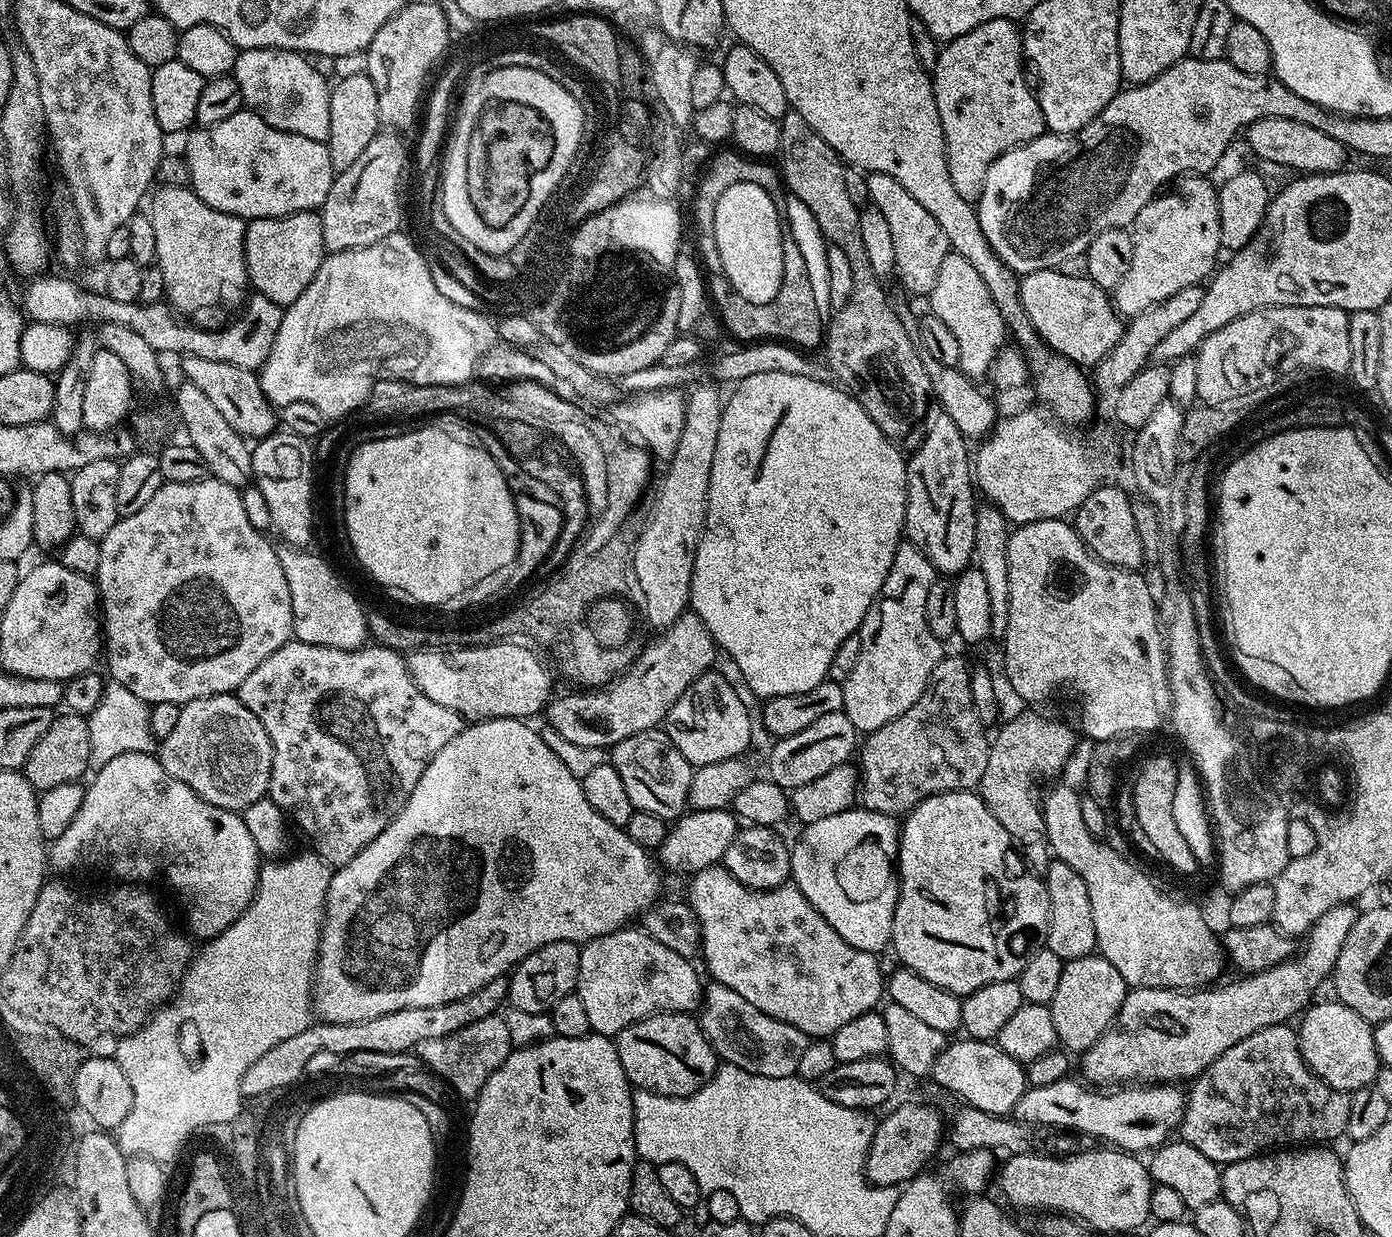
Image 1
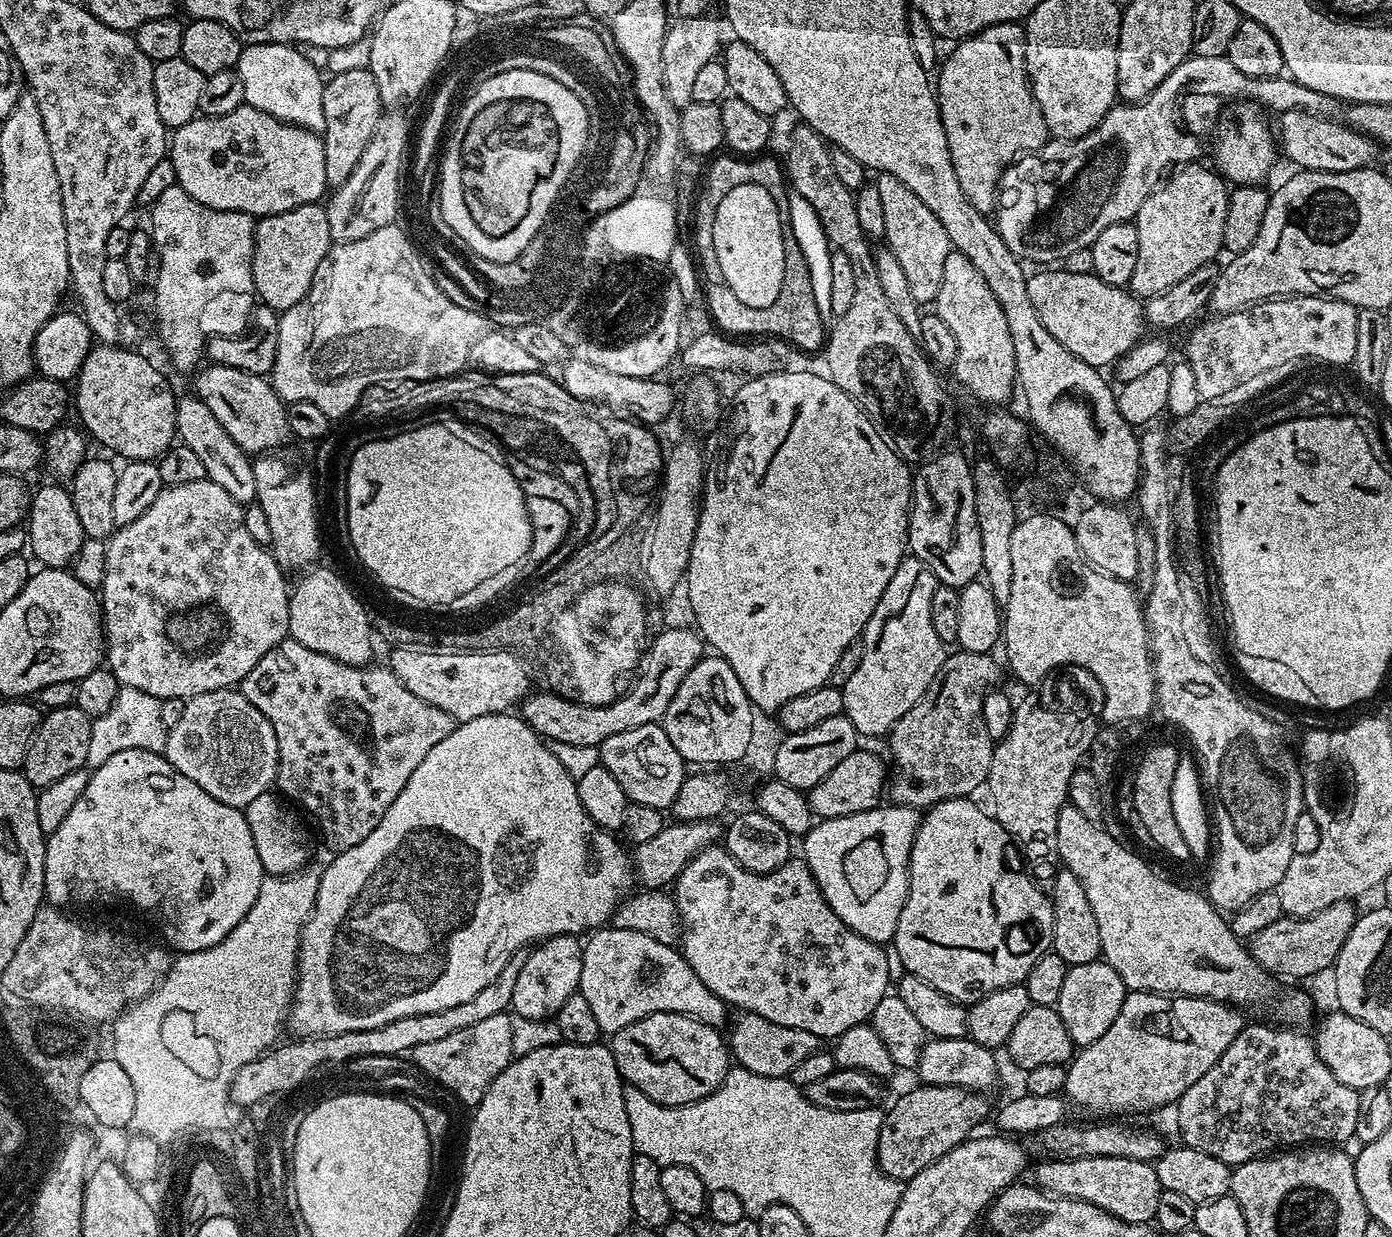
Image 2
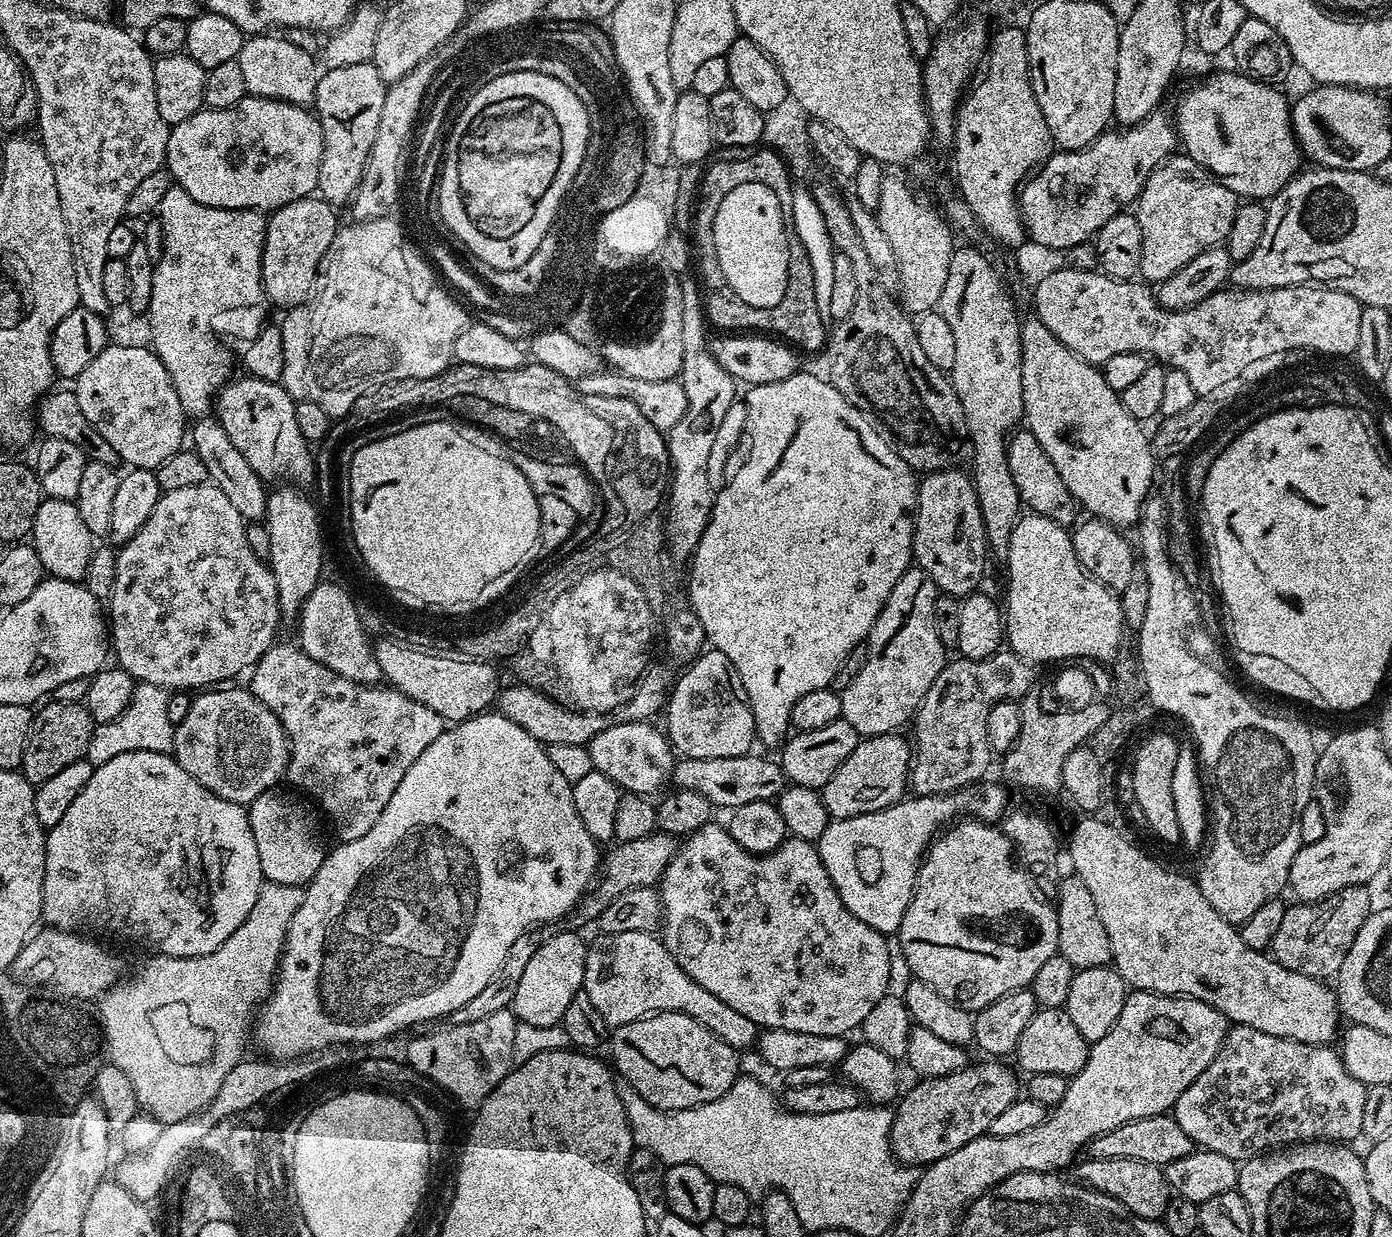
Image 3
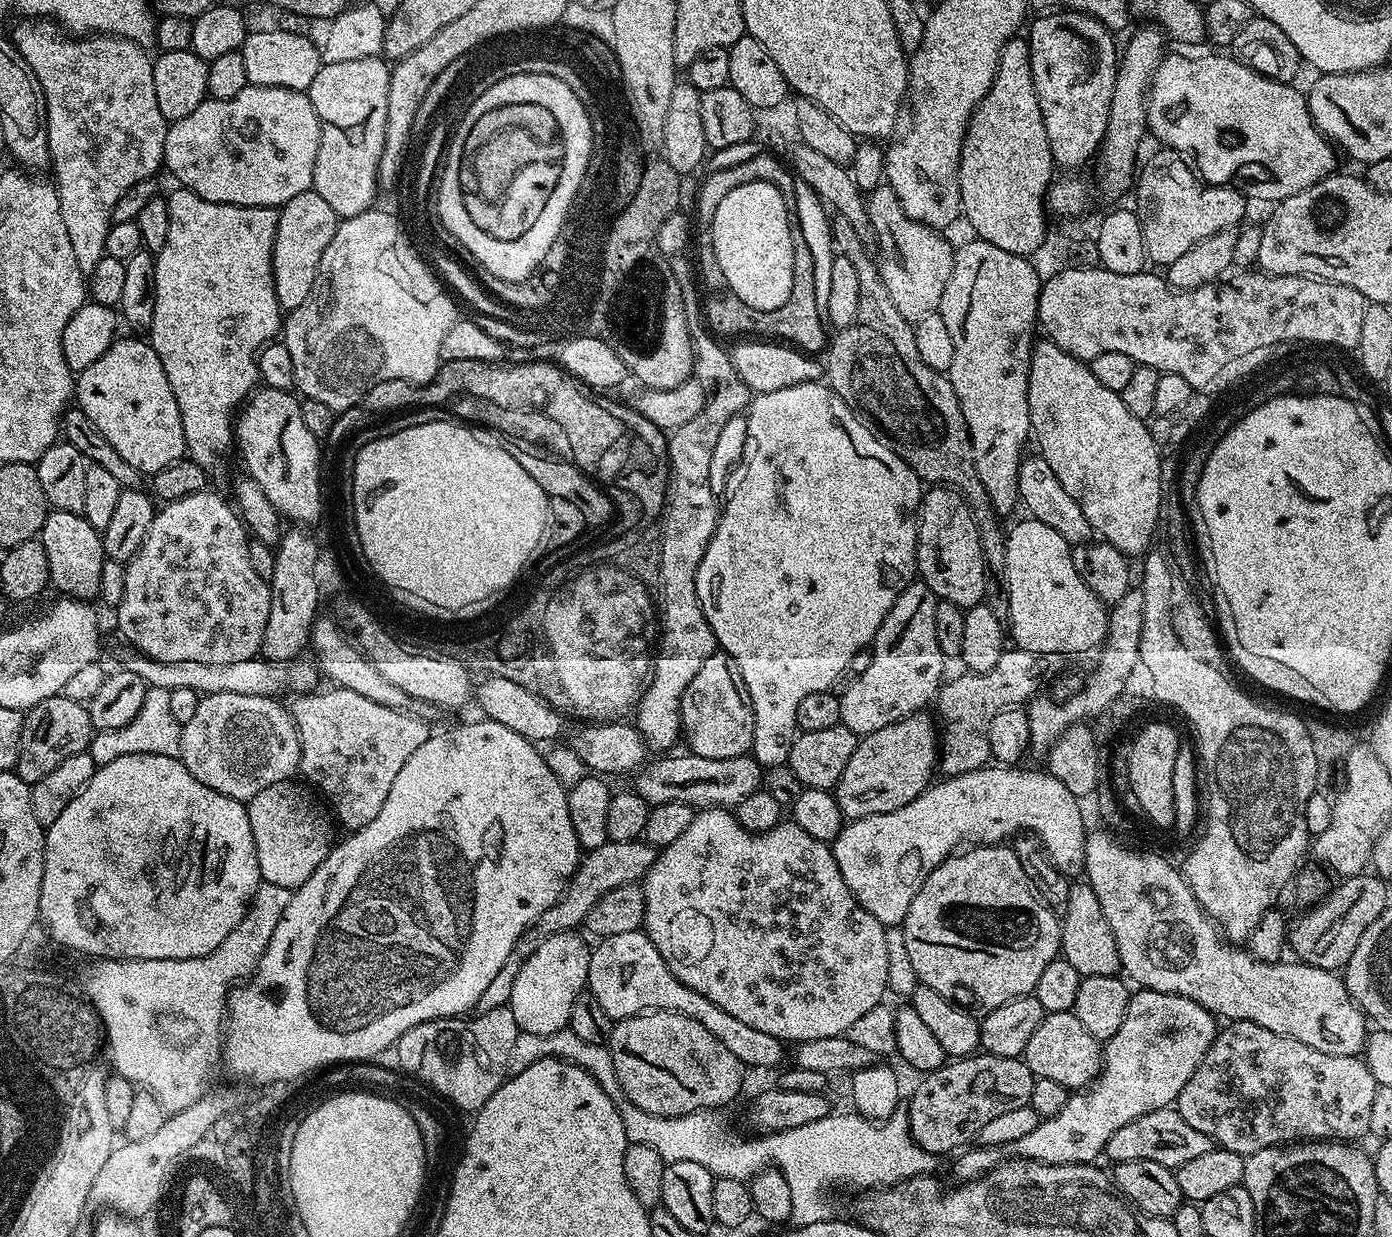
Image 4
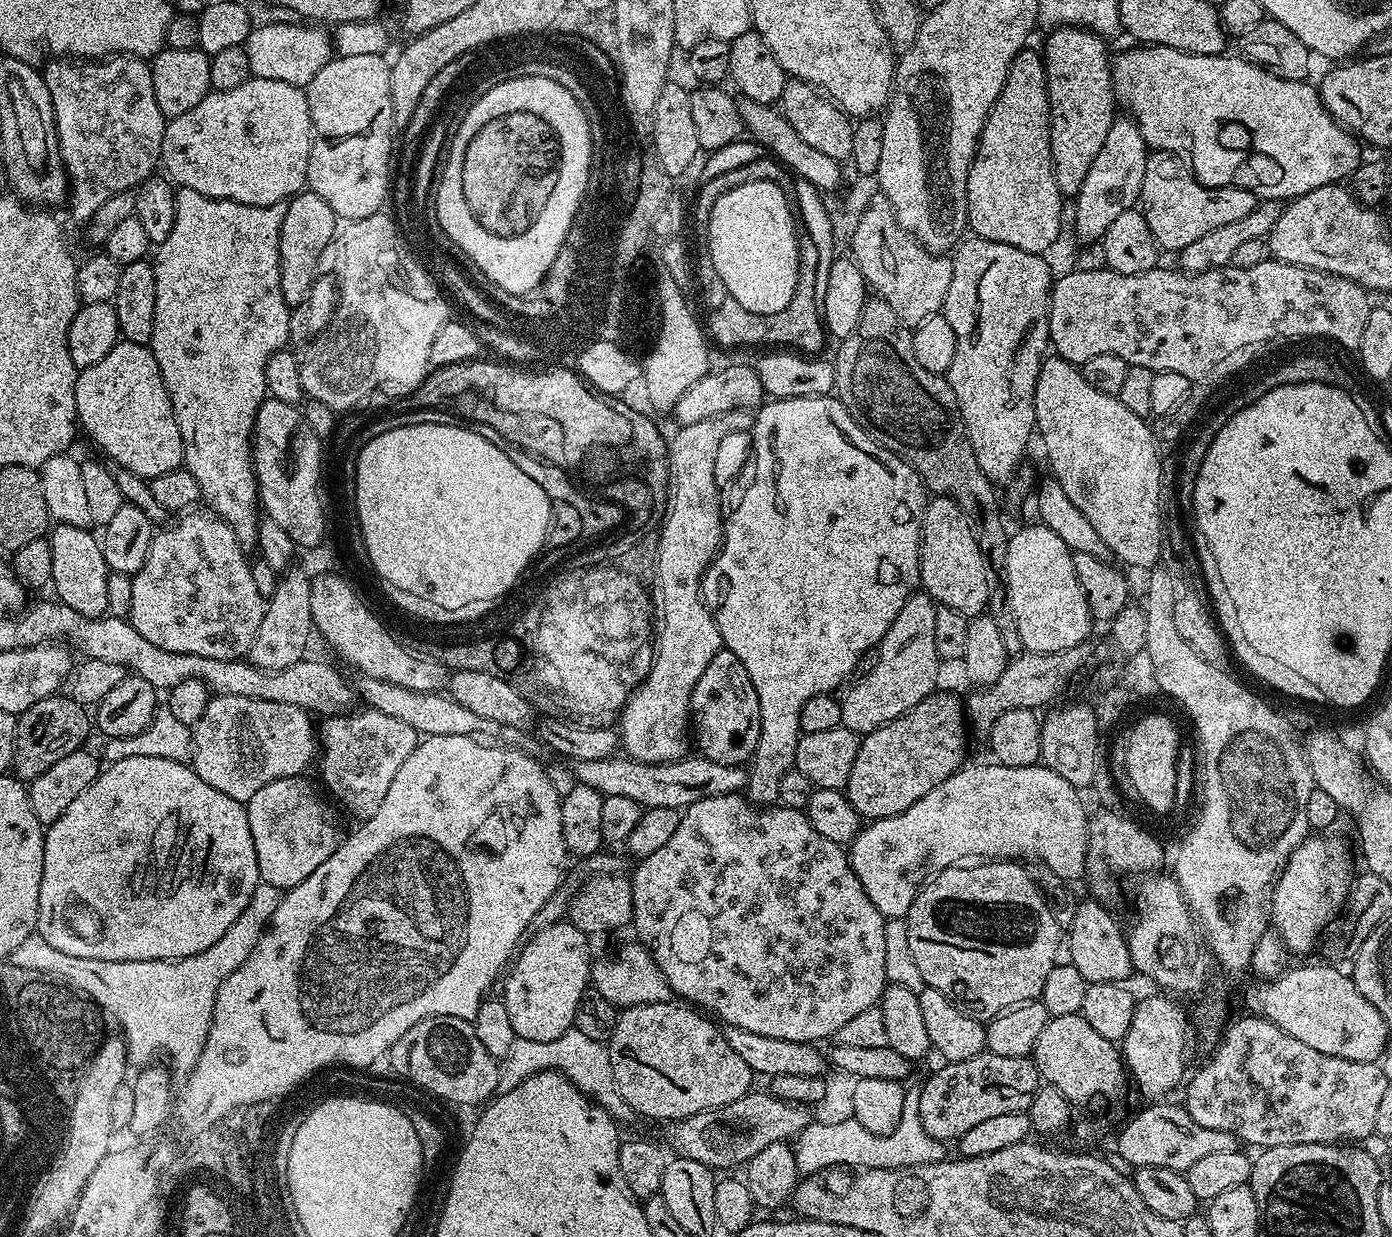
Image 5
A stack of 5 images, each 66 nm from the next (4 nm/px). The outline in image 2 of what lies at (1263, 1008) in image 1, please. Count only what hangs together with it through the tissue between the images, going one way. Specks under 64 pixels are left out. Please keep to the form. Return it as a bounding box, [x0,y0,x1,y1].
[1063,991,1245,1118]

